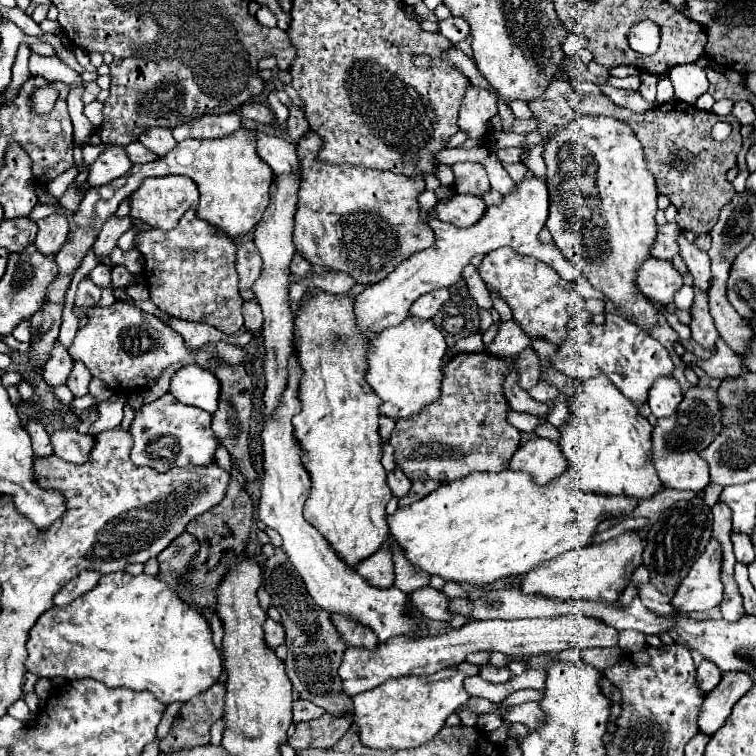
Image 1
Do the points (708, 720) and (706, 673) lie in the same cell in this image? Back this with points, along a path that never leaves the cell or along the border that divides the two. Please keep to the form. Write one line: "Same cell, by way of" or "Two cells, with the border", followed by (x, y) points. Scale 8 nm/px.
Two cells, with the border (706, 695), (709, 694), (709, 692), (712, 692), (717, 687), (717, 684), (719, 684), (719, 682), (721, 681), (722, 673)

